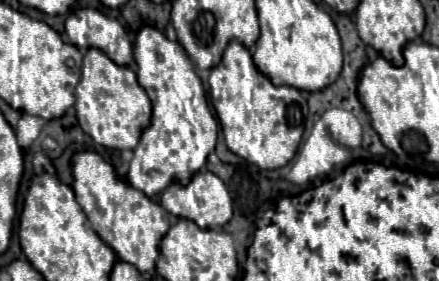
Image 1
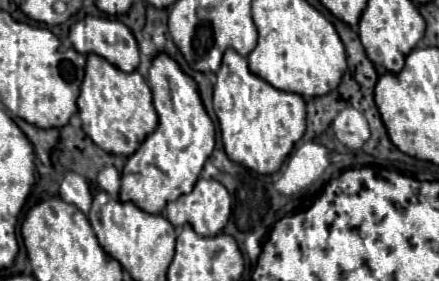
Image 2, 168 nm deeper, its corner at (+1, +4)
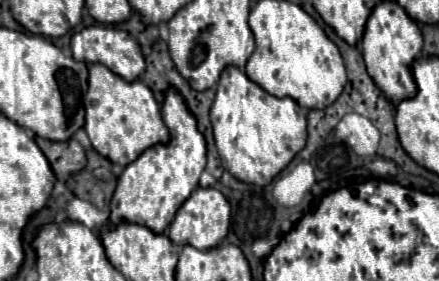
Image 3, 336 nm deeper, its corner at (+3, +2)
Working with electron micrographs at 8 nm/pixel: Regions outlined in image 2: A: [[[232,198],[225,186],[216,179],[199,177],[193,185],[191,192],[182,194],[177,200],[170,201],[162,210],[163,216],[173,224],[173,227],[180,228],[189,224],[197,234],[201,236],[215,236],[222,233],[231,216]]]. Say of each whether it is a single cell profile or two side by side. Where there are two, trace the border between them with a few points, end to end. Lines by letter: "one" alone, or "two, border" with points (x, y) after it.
A: one

